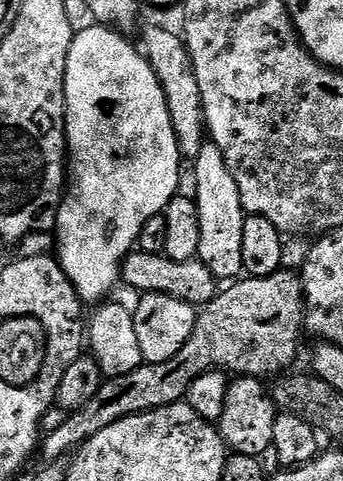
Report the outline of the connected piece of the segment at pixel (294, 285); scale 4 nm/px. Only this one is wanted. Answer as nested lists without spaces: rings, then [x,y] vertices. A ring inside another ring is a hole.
[[[282,268],[271,276],[245,276],[226,286],[229,287],[226,290],[224,287],[206,306],[200,307],[191,340],[187,340],[171,360],[145,362],[131,372],[106,377],[99,392],[95,392],[81,410],[72,411],[50,434],[48,431],[40,439],[40,457],[45,457],[46,463],[68,459],[84,442],[91,440],[91,436],[103,432],[103,428],[111,428],[115,420],[182,401],[195,379],[214,368],[259,379],[264,379],[265,374],[277,376],[288,371],[297,358],[297,345],[305,324],[302,275]]]

